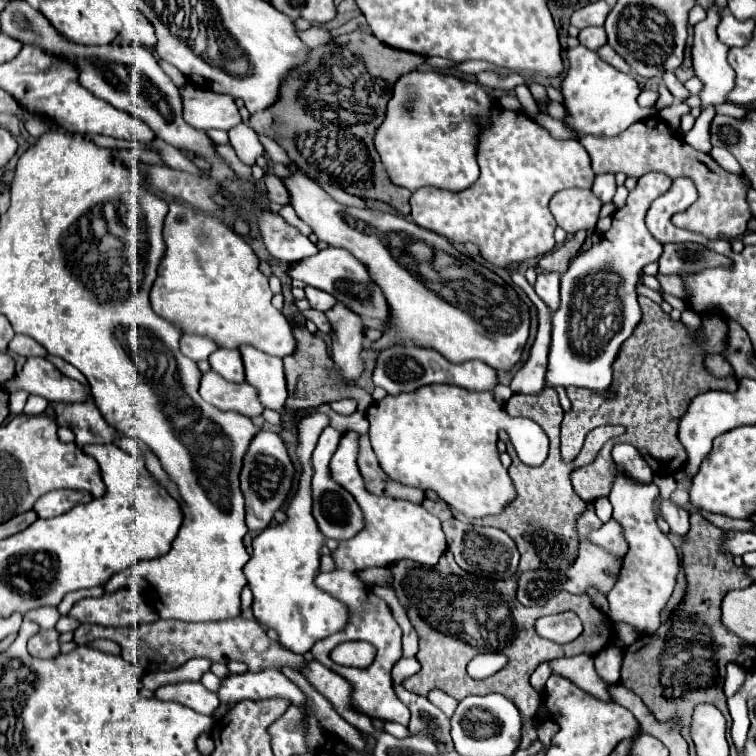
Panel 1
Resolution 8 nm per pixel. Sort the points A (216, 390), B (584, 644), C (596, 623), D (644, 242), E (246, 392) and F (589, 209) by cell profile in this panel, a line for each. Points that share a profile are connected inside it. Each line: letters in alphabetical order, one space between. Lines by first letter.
A E
B C
D
F

